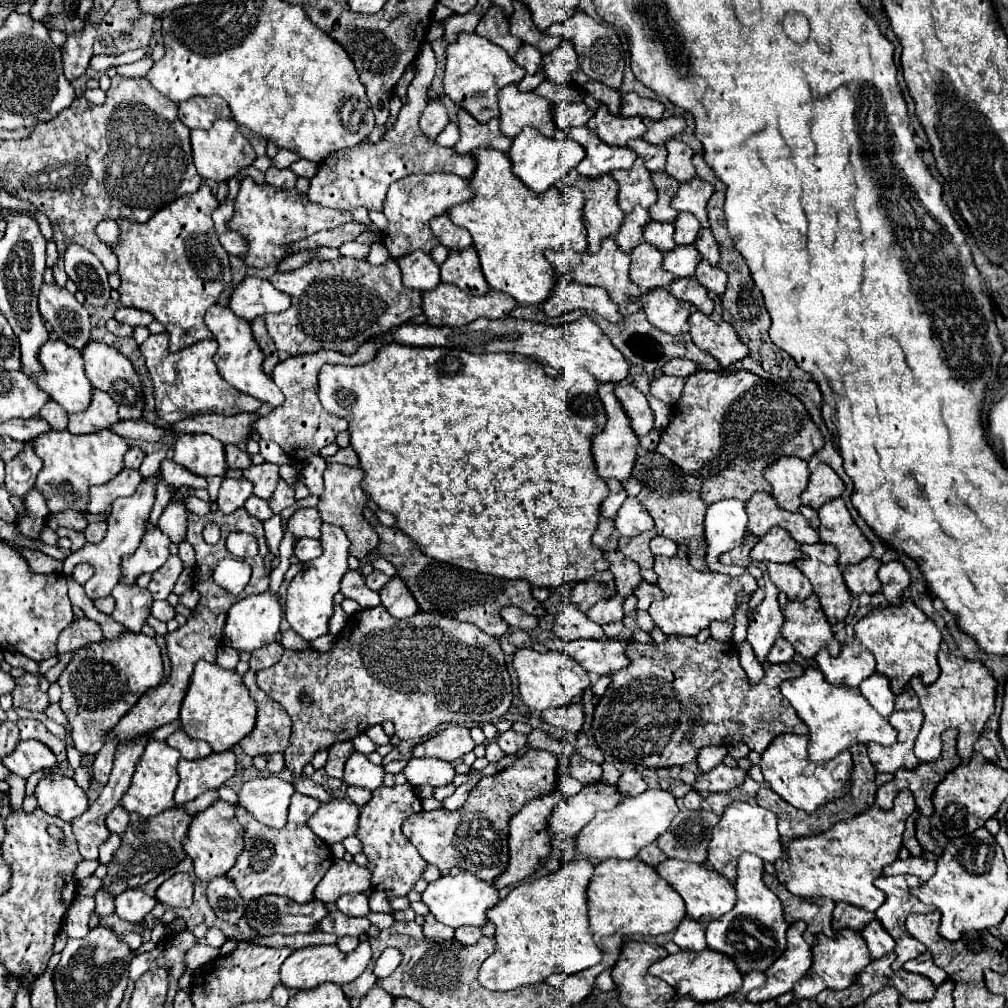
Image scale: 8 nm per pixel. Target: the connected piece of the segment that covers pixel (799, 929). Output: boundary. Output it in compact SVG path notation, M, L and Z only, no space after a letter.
M796 921L788 927L786 951L780 955L780 959L776 959L776 963L772 963L772 967L768 967L764 987L752 989L748 993L750 1003L762 1003L792 991L794 983L798 983L810 971L812 951L802 937L804 929L806 929L804 921Z

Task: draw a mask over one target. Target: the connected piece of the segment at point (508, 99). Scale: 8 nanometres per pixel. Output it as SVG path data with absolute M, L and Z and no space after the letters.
M516 85L500 89L500 131L514 139L524 127L536 127L544 137L554 137L552 105L536 93L522 93Z

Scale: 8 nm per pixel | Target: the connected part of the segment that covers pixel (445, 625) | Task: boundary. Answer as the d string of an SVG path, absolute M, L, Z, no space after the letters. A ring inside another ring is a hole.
M382 605L356 611L336 637L334 647L326 653L312 647L304 651L286 649L276 665L256 673L256 683L270 699L278 701L292 719L292 737L284 751L284 759L286 769L296 777L302 775L302 769L318 751L340 741L350 741L372 725L392 721L400 739L418 739L426 737L442 723L496 723L504 717L512 701L512 681L498 639L482 633L470 623L434 613L420 611L410 619L396 619ZM298 693L308 693L314 703L298 709Z

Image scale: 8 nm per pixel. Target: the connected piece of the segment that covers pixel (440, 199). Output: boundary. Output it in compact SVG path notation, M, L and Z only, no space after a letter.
M430 173L430 175L408 175L390 185L384 201L384 215L388 219L388 227L382 231L382 245L388 249L390 257L398 259L400 255L408 255L412 251L430 253L438 239L430 231L430 219L446 213L448 207L464 203L472 197L468 179L448 173Z

